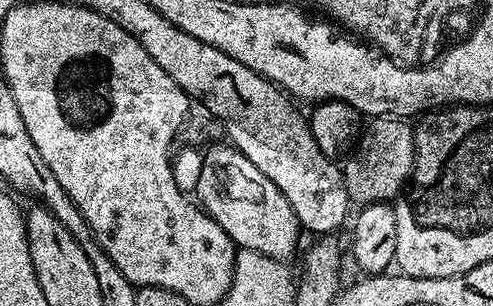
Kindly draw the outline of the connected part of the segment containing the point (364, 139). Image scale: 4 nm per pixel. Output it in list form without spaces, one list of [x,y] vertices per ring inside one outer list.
[[[398,117],[369,120],[351,153],[352,158],[342,165],[349,202],[356,204],[357,201],[360,207],[379,201],[391,202],[401,196],[412,176],[412,166],[416,163],[416,135],[413,126]]]

